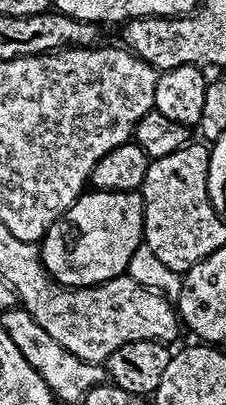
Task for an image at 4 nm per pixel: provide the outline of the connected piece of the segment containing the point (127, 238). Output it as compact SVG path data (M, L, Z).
M87 190L83 195L75 201L72 208L67 209L65 218L55 220L47 228L47 235L41 241L41 259L47 267L47 273L53 277L59 284L65 285L67 288L90 288L92 284L104 284L106 280L113 280L116 276L126 273L129 258L133 258L133 254L139 248L143 238L143 197L138 191L134 192L105 192L102 190Z

